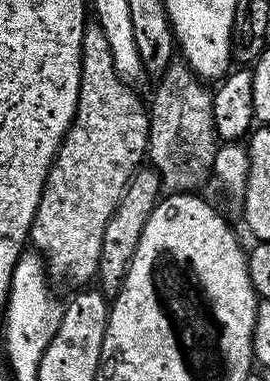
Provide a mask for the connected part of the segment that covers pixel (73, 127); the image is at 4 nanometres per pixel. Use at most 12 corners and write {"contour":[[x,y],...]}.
{"contour":[[86,25],[79,100],[33,217],[85,284],[149,149],[146,103]]}

